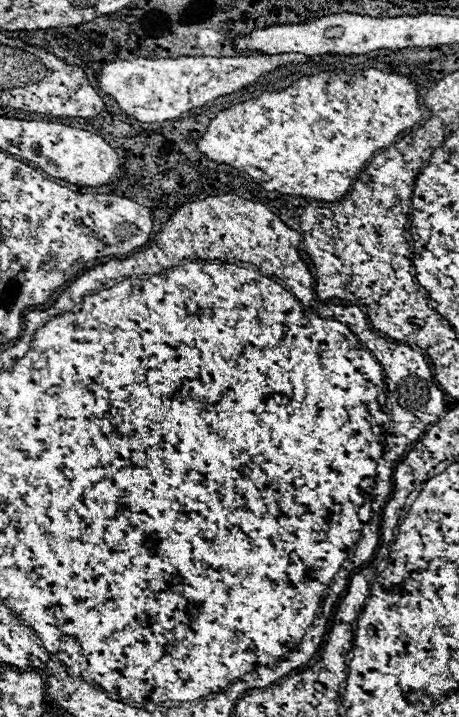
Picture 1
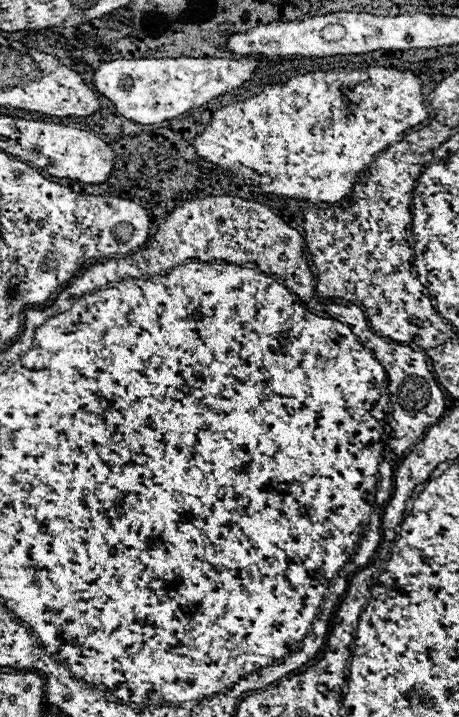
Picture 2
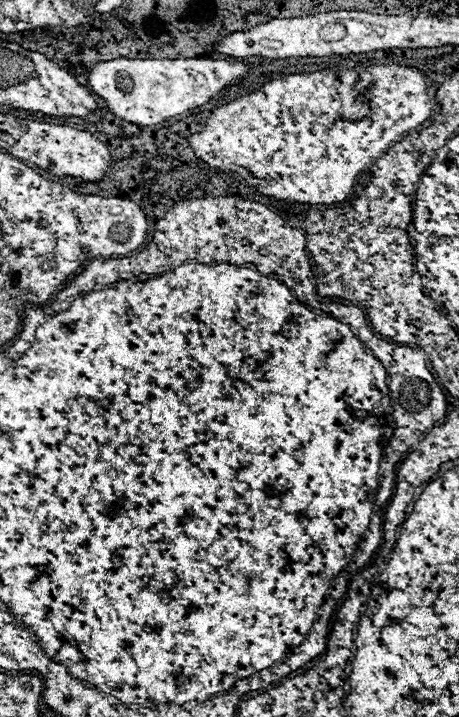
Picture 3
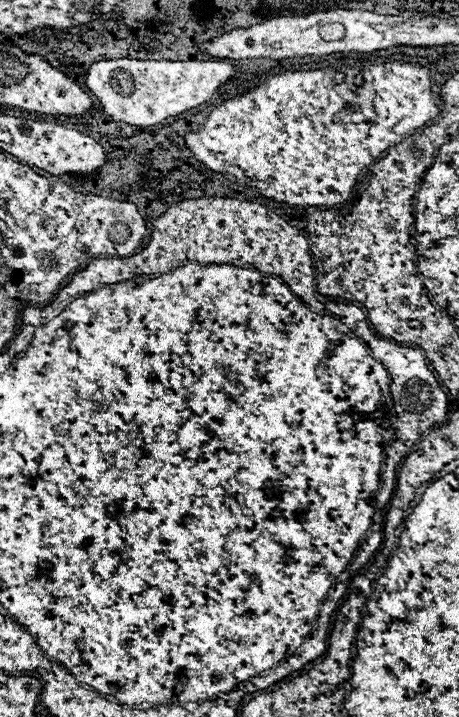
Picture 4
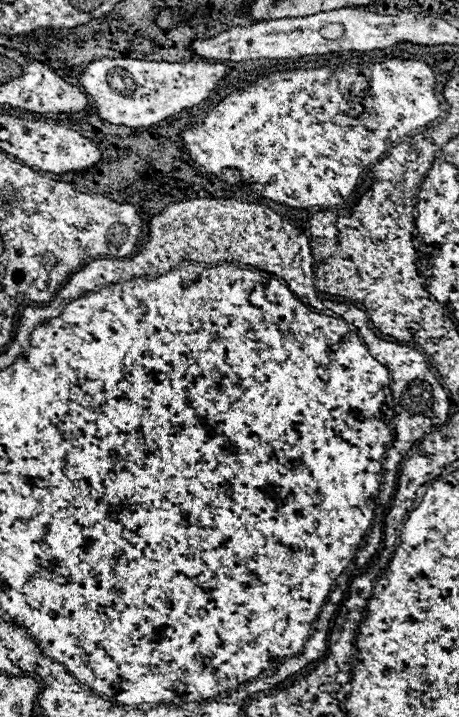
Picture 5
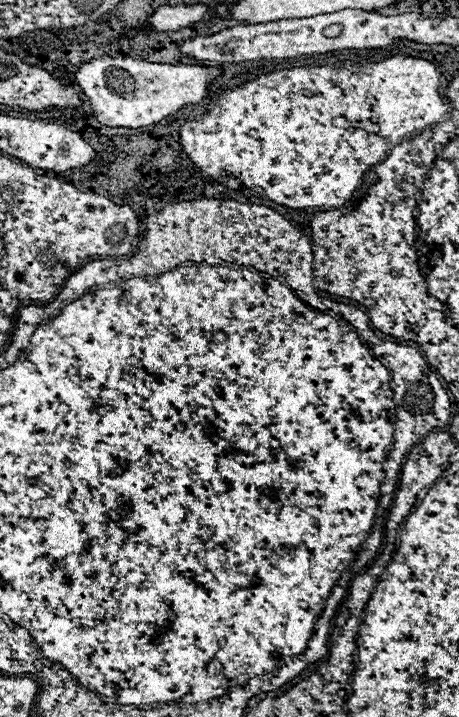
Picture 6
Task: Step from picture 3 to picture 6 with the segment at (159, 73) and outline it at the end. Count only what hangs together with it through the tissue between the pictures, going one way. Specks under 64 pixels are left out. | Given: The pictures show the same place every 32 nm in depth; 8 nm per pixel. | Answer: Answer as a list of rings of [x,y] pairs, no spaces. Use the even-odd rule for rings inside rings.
[[[94,58],[80,64],[74,80],[88,98],[92,116],[112,128],[142,128],[160,122],[186,104],[196,104],[206,96],[208,86],[220,74],[220,68],[184,66],[184,64],[154,64],[134,58]]]

